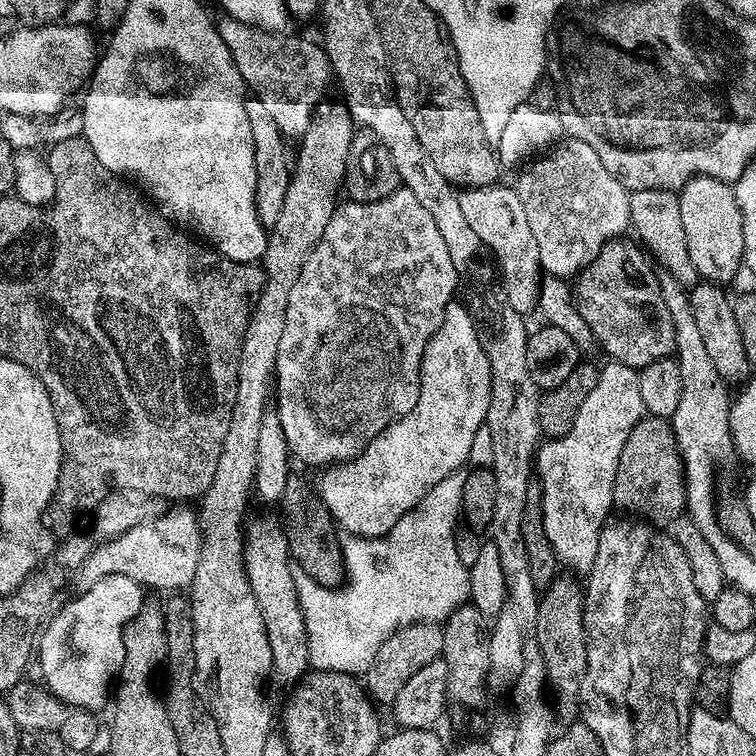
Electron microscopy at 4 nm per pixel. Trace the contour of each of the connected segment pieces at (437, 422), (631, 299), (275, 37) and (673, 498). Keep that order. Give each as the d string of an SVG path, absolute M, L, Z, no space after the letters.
M459 302L453 303L442 318L442 326L434 334L427 346L420 371L420 393L418 402L410 414L394 421L389 428L382 430L362 454L344 464L327 469L320 480L318 495L328 507L332 519L348 534L383 534L391 530L398 518L405 516L415 504L442 478L461 471L469 463L474 434L485 427L490 406L492 370L486 350L476 333L476 322L471 311L464 309Z
M621 238L602 246L598 258L575 277L574 303L578 314L586 318L595 341L612 355L609 357L639 370L675 353L676 330L662 298L657 269L645 249L636 244Z
M227 14L221 17L215 21L216 29L222 42L226 42L226 50L230 50L230 58L234 58L234 66L238 66L238 74L242 74L245 89L266 106L284 137L304 137L316 108L327 97L324 95L328 92L328 83L334 80L331 62L323 47L300 36L283 36L285 33L280 30L238 22L238 18Z
M645 416L630 432L626 446L623 447L622 458L619 459L618 474L615 475L613 505L617 509L636 512L650 524L659 529L667 529L685 513L687 509L687 484L684 481L684 461L677 448L671 423L665 417Z

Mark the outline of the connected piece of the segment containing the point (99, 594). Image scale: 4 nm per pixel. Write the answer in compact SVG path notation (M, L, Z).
M110 574L87 585L85 592L73 595L64 609L48 623L40 643L38 668L49 692L88 692L78 700L79 707L100 710L104 691L111 689L124 657L124 631L138 614L142 603L142 585L134 578Z

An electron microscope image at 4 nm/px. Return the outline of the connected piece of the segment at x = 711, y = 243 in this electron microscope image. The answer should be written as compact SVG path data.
M696 176L679 189L682 226L686 229L686 246L690 246L690 262L701 281L731 285L742 267L744 235L742 210L738 206L736 189L727 180Z

